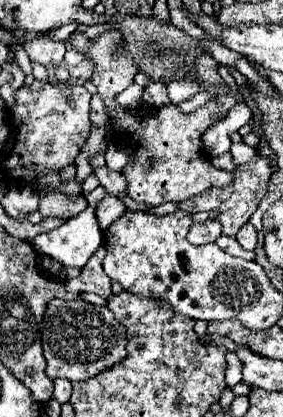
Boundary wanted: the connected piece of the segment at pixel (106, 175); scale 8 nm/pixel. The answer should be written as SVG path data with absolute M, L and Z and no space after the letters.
M96 168L94 174L110 194L114 194L114 196L126 194L126 180L124 180L124 176L120 172L114 172L110 168Z

